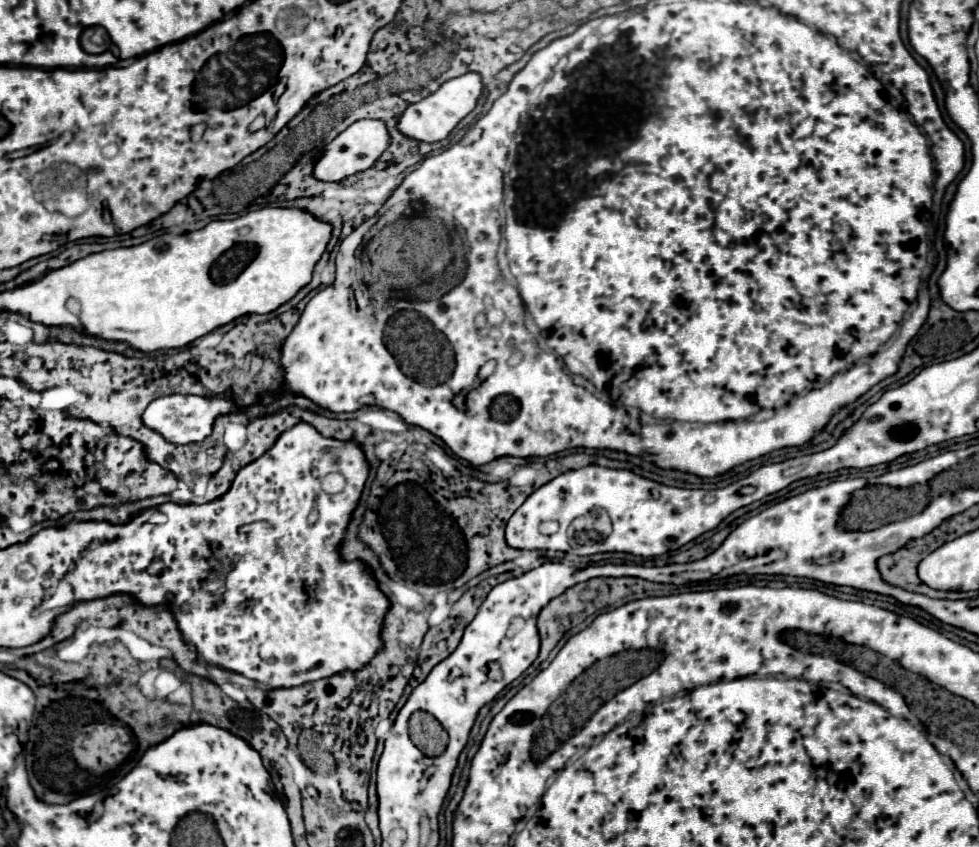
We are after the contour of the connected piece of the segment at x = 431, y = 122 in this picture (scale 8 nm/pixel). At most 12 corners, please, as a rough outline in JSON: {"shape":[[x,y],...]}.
{"shape":[[478,74],[452,78],[410,104],[398,130],[440,142],[474,110]]}

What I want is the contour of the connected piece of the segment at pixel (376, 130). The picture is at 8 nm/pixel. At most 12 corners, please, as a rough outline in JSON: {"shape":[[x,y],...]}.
{"shape":[[358,120],[314,160],[312,174],[340,182],[388,148],[380,120]]}

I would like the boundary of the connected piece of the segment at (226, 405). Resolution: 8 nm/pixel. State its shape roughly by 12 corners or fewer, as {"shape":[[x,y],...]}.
{"shape":[[162,396],[142,414],[146,428],[170,444],[212,432],[228,396]]}

